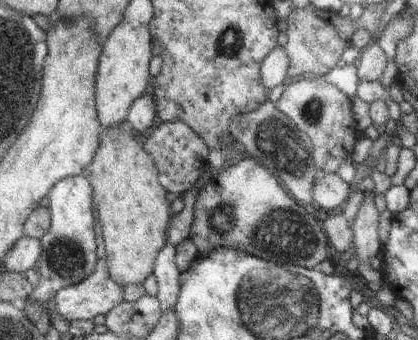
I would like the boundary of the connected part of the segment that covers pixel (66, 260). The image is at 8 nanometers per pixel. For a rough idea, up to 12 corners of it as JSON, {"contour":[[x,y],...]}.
{"contour":[[81,174],[47,196],[50,230],[40,240],[39,285],[47,304],[87,279],[98,262],[93,189]]}

